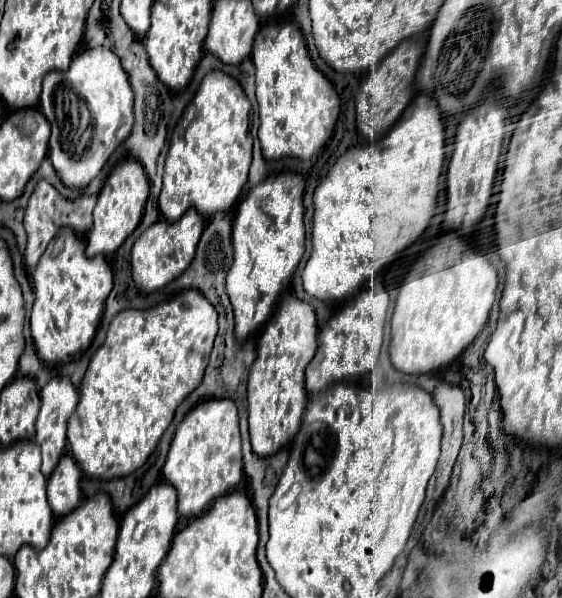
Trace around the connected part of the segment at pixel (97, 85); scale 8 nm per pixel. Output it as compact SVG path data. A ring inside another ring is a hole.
M92 48L74 56L66 72L48 72L40 96L40 110L52 126L50 160L62 182L84 188L102 170L116 146L134 124L132 88L118 56L108 48Z

